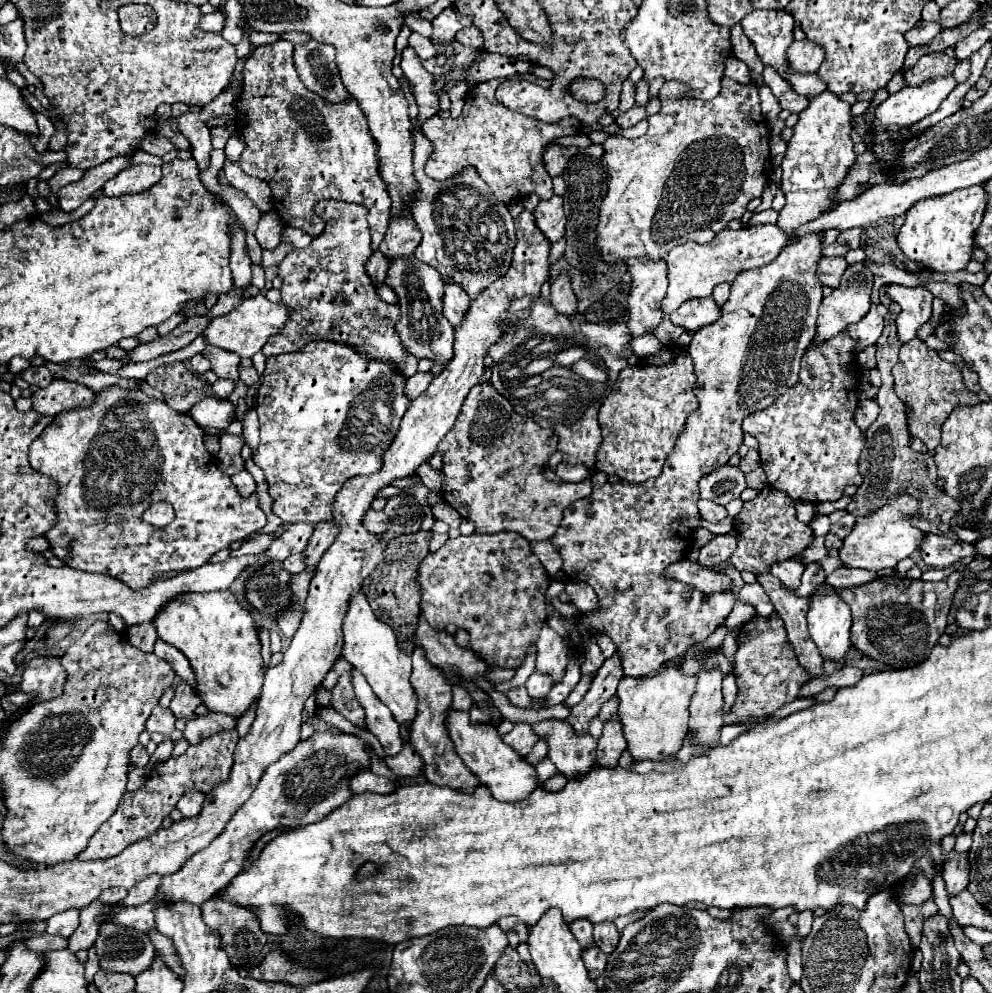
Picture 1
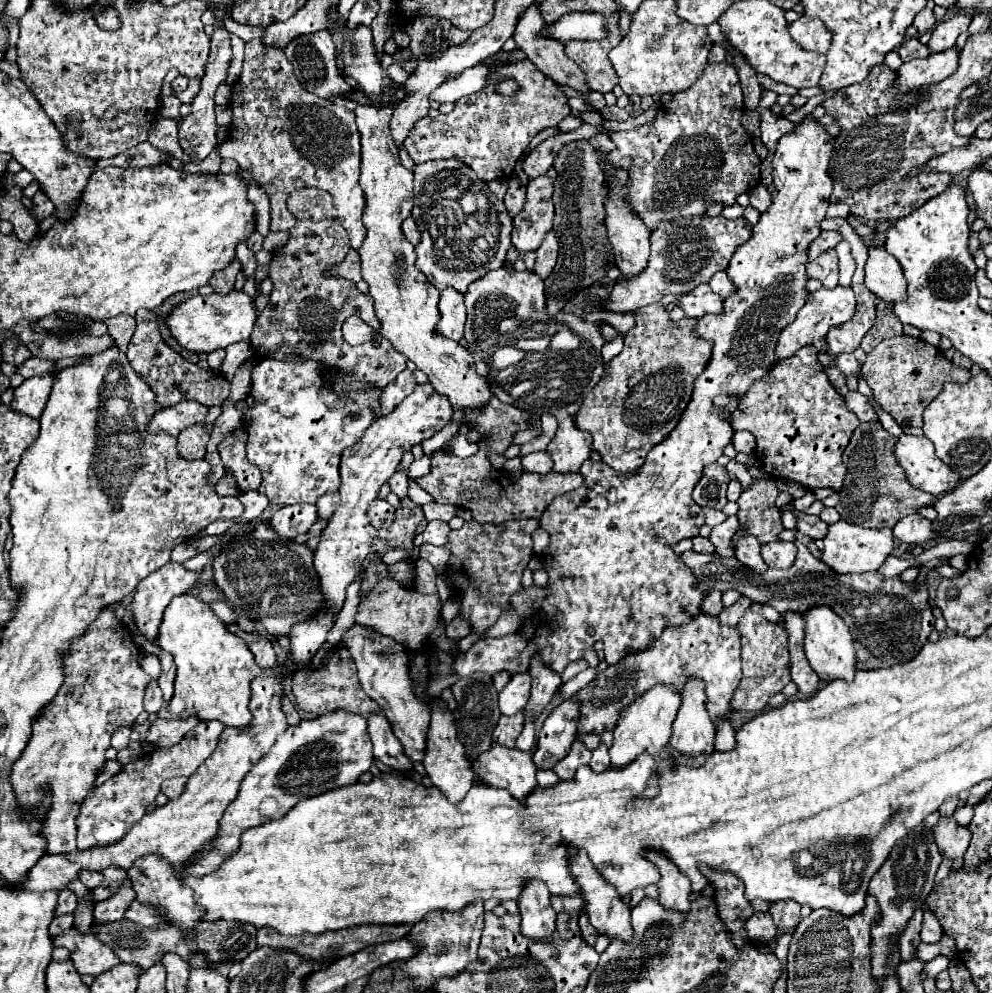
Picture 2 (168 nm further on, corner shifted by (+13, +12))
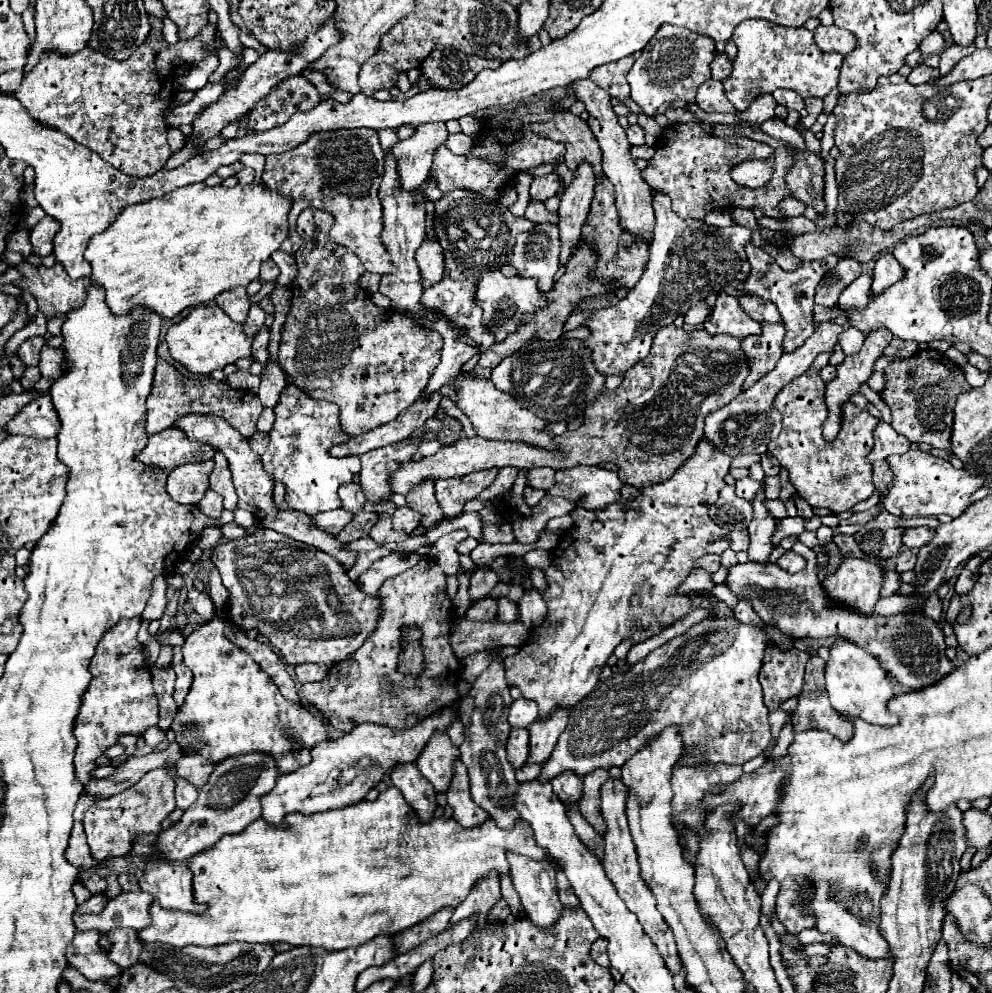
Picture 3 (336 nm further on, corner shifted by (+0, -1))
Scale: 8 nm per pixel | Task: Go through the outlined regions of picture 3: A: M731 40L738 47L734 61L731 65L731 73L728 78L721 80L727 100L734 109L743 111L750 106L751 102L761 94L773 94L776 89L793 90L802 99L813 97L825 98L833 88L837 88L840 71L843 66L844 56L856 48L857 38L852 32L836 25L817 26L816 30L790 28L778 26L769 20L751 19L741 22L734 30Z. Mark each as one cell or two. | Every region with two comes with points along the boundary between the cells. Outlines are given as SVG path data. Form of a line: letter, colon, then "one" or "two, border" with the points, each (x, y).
A: two, border (813, 31), (814, 41), (822, 51), (837, 52), (843, 56)

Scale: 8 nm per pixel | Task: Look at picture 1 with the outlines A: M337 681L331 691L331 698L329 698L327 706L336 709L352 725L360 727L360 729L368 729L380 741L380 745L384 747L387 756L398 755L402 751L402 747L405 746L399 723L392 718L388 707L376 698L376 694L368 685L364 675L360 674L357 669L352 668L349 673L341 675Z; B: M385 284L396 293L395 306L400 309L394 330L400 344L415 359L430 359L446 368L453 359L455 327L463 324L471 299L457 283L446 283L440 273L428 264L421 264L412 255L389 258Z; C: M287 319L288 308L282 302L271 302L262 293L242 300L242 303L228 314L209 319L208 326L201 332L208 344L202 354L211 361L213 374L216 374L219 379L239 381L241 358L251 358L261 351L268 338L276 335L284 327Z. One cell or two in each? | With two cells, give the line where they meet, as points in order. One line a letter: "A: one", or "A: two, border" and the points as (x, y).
A: two, border (349, 672), (355, 697), (363, 708), (367, 728)
B: two, border (445, 284), (442, 297), (442, 312), (454, 328)
C: two, border (208, 346), (217, 346), (236, 354), (240, 358)

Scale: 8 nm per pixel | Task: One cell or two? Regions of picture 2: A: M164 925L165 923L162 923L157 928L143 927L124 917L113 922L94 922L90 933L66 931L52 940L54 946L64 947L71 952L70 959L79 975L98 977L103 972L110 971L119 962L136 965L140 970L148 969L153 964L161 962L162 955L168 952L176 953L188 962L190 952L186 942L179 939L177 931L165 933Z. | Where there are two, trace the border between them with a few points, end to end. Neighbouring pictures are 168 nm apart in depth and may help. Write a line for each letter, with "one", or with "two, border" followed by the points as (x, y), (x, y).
A: two, border (91, 932), (107, 946), (120, 961)

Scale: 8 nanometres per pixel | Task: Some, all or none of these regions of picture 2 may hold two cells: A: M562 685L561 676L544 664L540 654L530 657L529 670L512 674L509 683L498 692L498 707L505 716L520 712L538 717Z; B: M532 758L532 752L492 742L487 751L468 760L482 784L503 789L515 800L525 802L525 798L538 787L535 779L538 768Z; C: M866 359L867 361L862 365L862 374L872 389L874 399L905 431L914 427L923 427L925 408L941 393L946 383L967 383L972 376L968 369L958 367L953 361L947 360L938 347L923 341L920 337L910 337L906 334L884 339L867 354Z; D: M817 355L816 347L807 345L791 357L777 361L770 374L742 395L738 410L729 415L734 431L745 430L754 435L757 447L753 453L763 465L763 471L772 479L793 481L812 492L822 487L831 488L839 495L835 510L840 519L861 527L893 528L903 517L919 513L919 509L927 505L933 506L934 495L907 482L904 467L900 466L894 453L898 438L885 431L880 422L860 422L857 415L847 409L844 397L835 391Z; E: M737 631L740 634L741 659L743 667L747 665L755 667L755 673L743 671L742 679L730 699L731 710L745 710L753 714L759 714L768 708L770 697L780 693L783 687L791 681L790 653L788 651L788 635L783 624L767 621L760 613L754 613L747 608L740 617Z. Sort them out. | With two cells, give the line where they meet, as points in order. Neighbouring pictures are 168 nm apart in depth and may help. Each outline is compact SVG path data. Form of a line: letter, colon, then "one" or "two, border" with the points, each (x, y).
A: two, border (528, 671), (531, 683), (529, 698), (523, 707), (525, 711)
B: one
C: one
D: two, border (860, 422), (852, 431), (841, 455), (846, 472), (838, 492)
E: one

